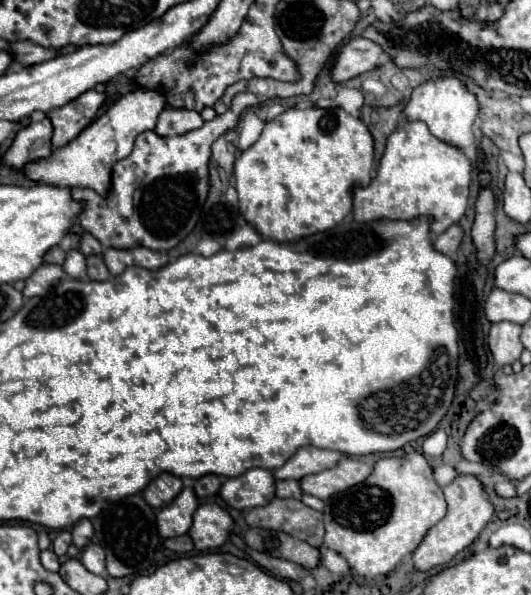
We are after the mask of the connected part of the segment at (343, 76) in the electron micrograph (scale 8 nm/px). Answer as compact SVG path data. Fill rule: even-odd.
M352 38L340 46L340 52L332 64L330 76L336 84L346 82L358 74L372 70L378 62L382 48L366 38Z

